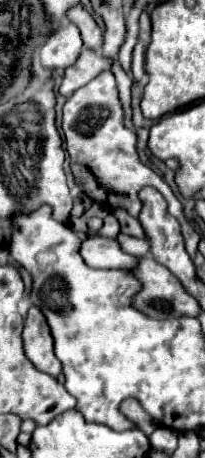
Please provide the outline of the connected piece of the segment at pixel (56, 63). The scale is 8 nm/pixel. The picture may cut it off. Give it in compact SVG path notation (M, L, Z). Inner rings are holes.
M65 21L43 45L41 49L41 65L45 69L65 69L73 65L83 49L83 41L79 29Z

